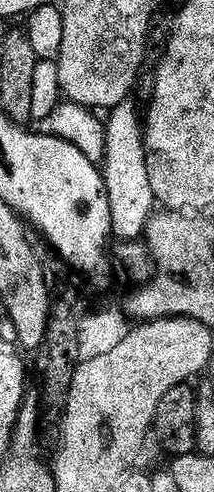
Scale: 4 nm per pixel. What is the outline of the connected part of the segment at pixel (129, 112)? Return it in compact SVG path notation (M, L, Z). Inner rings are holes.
M128 100L117 105L110 110L104 124L105 153L101 170L111 207L112 234L118 240L138 240L157 205L147 172L143 119L134 103Z

